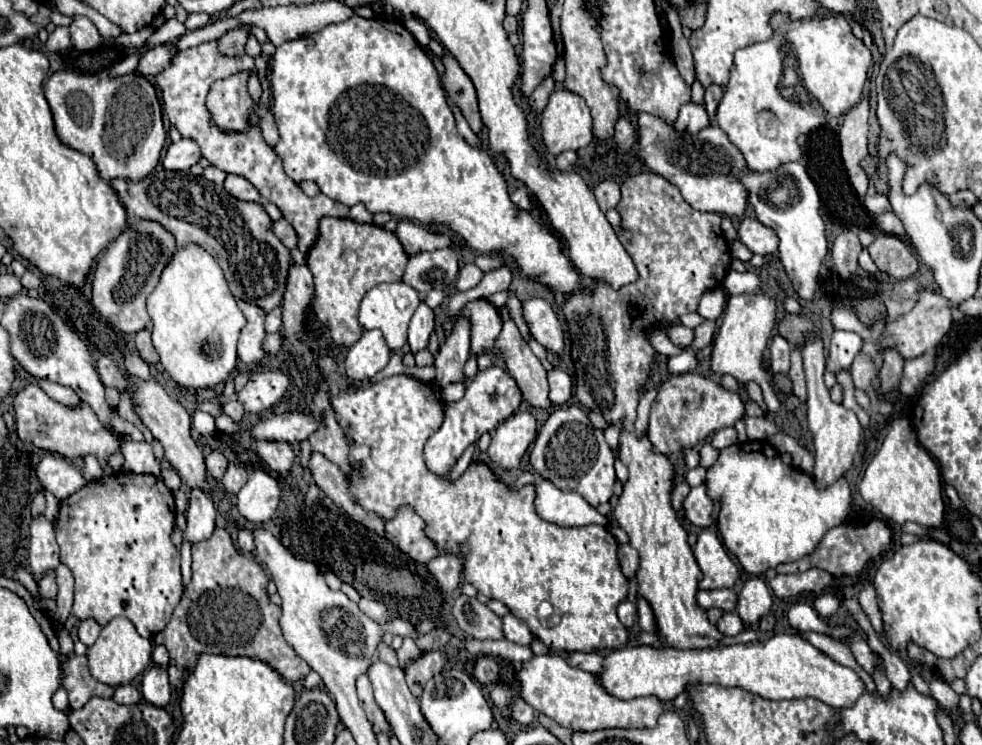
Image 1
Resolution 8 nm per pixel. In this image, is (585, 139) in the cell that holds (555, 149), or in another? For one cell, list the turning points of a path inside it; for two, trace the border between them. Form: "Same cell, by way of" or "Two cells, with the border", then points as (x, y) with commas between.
Same cell, by way of (562, 141), (583, 130)

